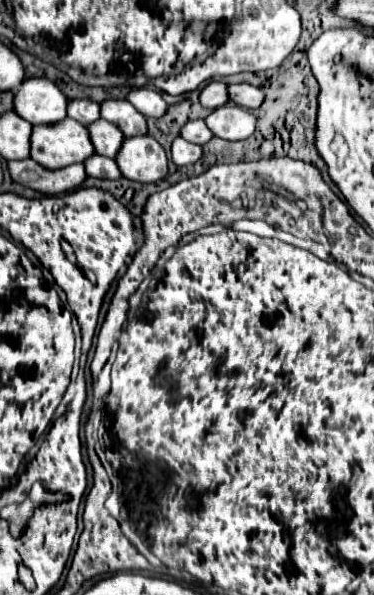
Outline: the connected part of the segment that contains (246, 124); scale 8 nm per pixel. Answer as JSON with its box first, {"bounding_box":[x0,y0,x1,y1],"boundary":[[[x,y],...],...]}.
{"bounding_box":[205,104,255,142],"boundary":[[[225,104],[221,108],[215,108],[205,118],[205,124],[213,132],[213,136],[231,142],[245,140],[255,132],[255,116],[237,104]]]}

